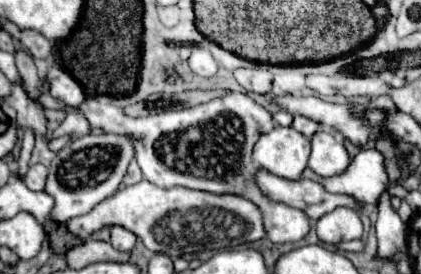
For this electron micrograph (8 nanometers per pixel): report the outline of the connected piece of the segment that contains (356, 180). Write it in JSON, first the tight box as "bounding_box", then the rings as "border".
{"bounding_box":[303,149,389,205],"border":[[[361,149],[359,155],[351,161],[351,165],[341,175],[319,177],[313,171],[305,169],[303,175],[321,183],[329,193],[349,195],[361,203],[375,205],[381,193],[385,191],[389,177],[383,167],[383,155],[377,149]]]}

